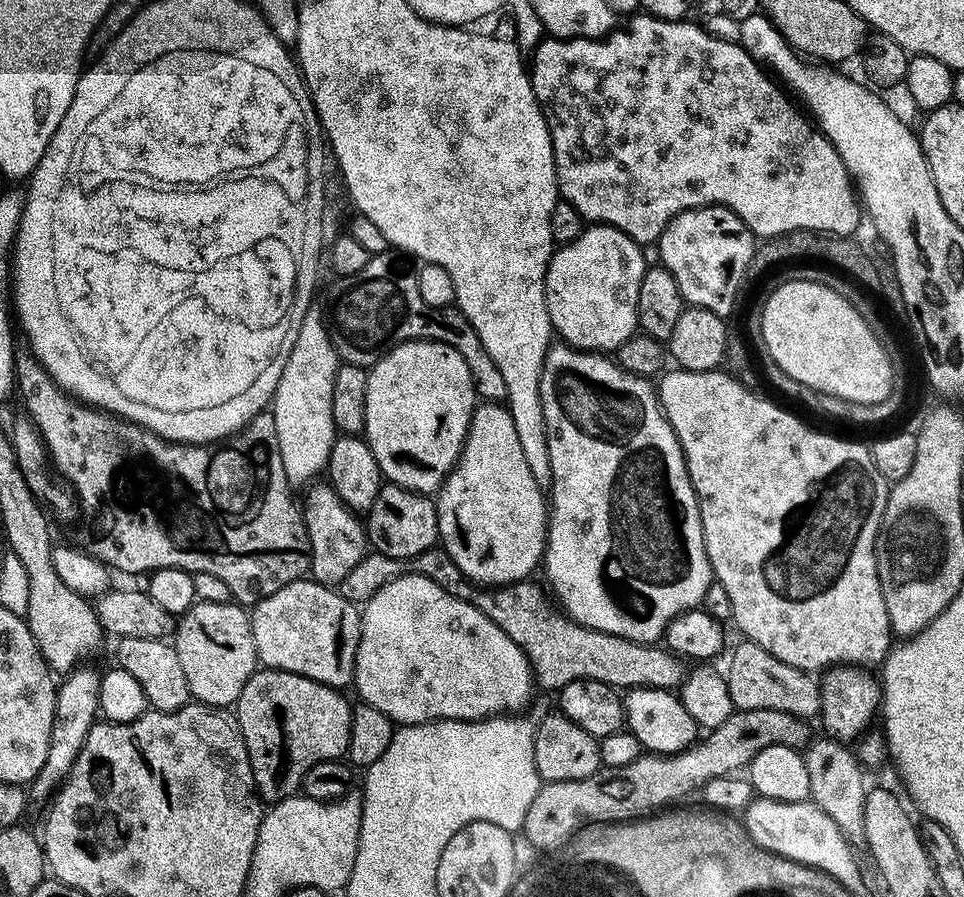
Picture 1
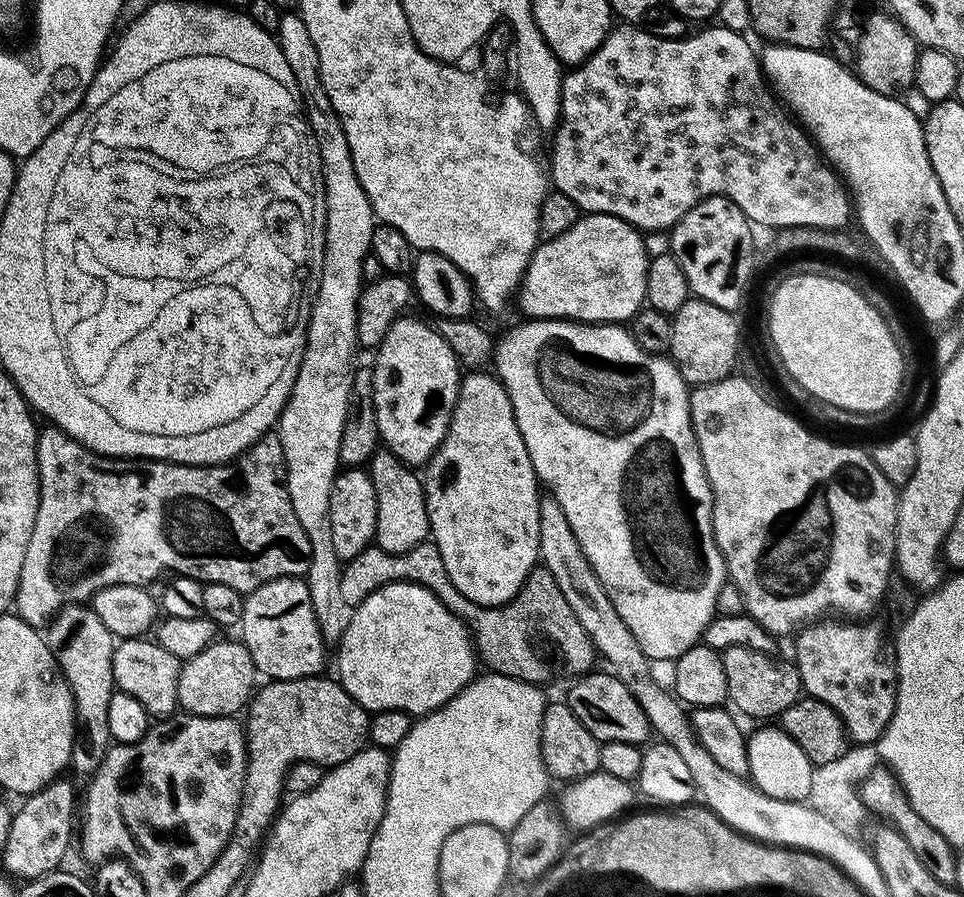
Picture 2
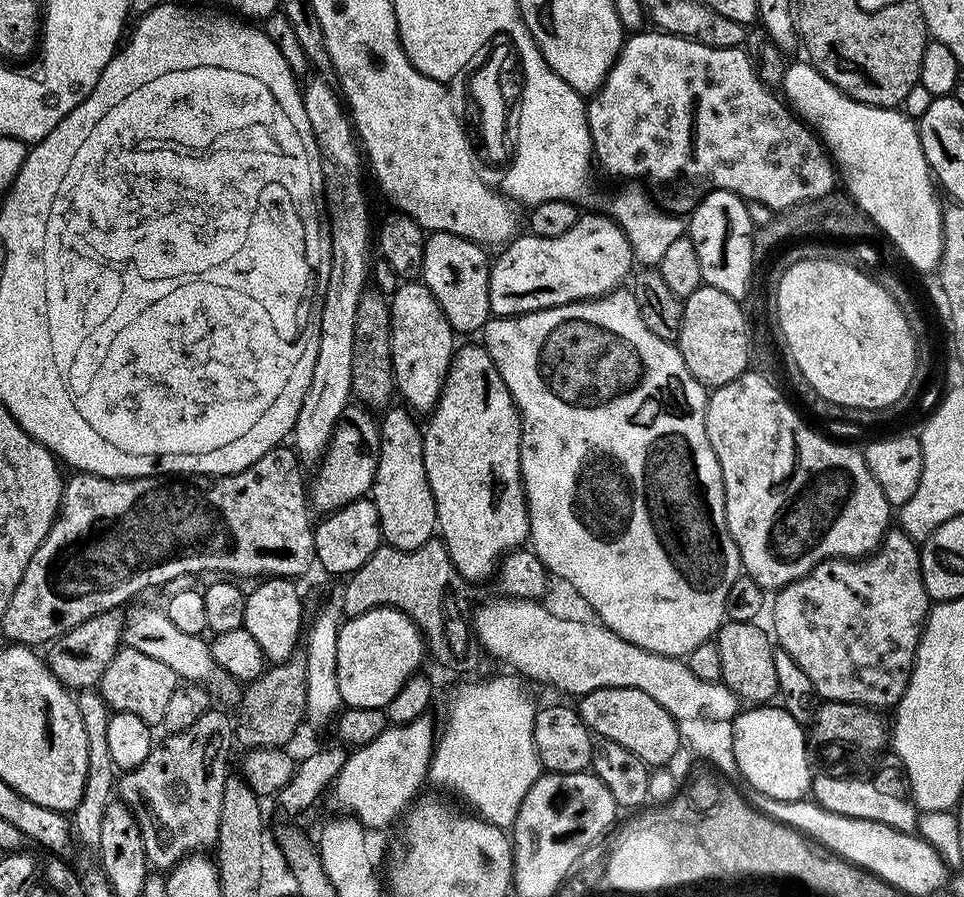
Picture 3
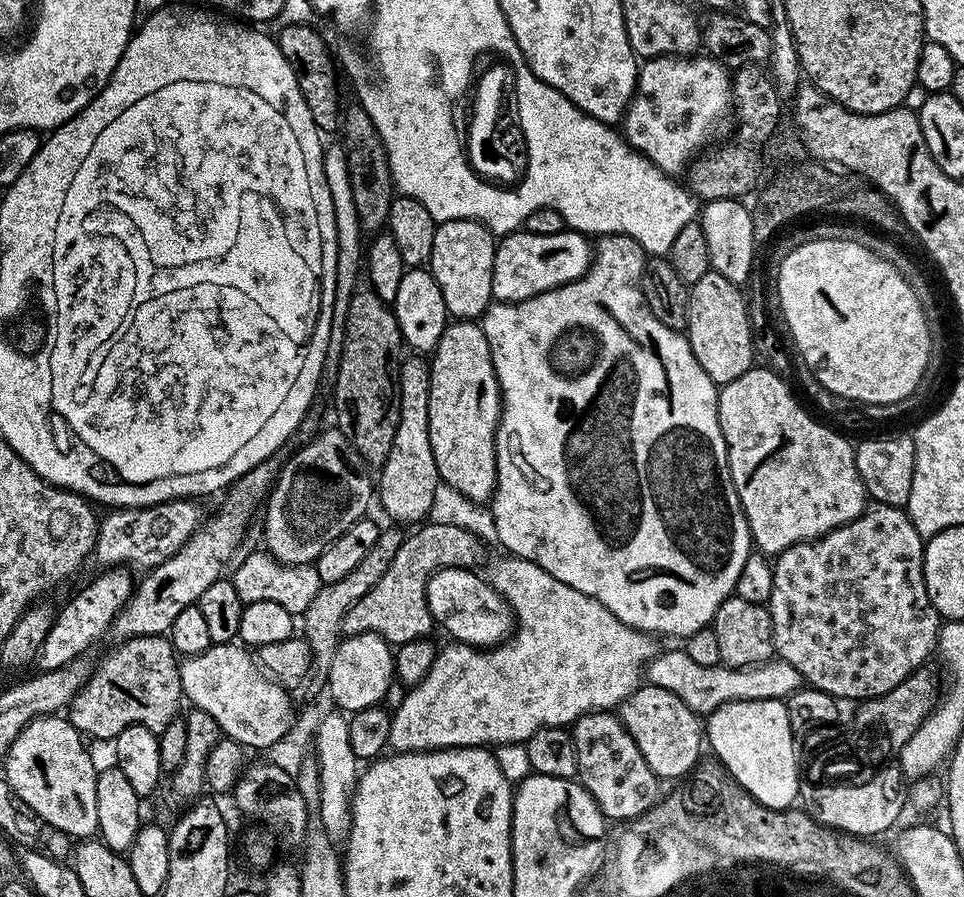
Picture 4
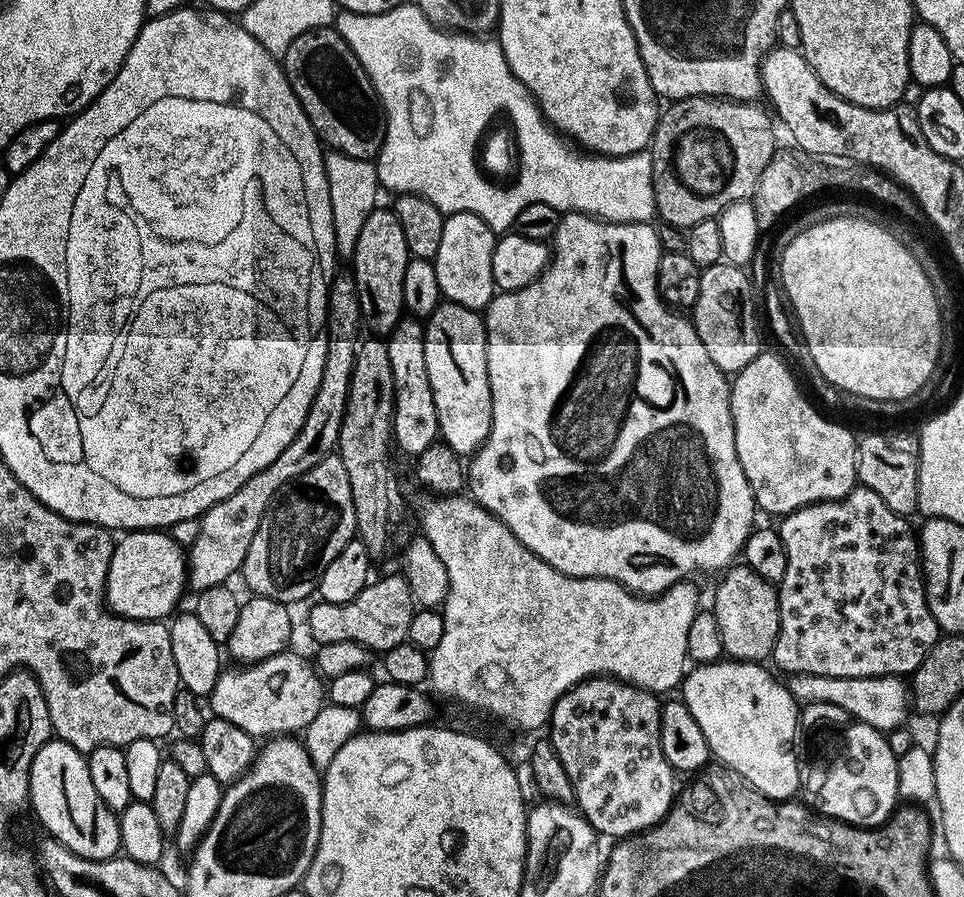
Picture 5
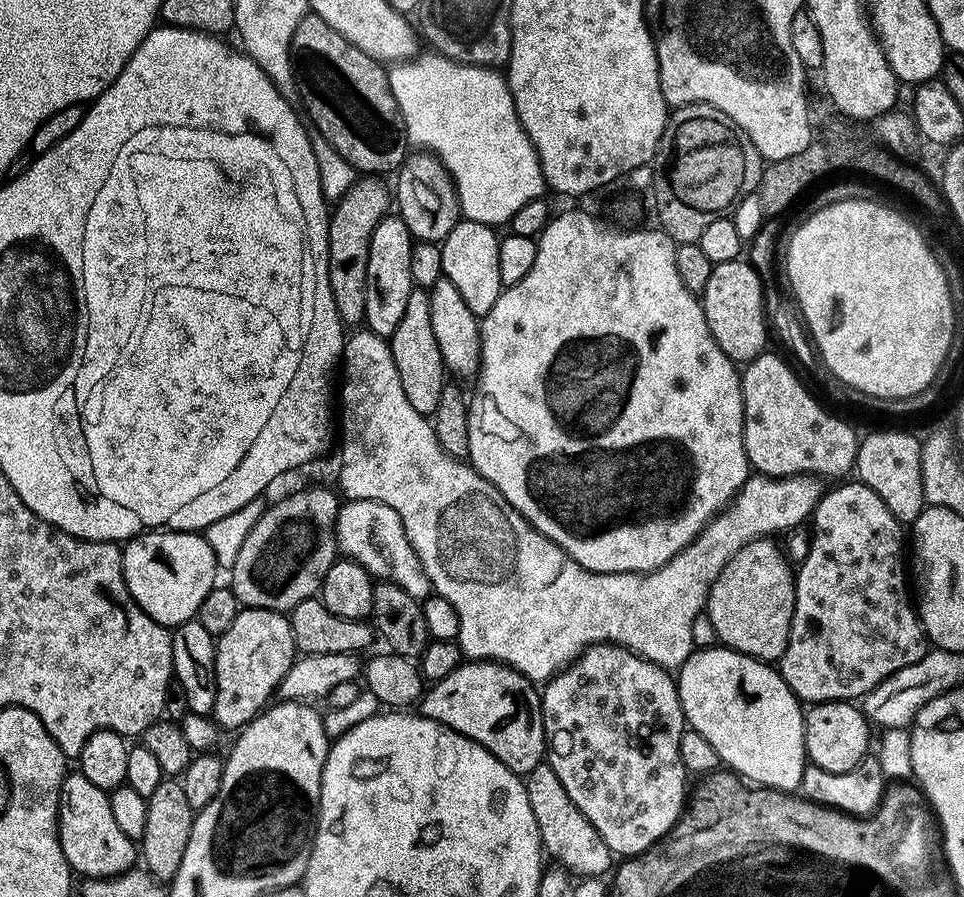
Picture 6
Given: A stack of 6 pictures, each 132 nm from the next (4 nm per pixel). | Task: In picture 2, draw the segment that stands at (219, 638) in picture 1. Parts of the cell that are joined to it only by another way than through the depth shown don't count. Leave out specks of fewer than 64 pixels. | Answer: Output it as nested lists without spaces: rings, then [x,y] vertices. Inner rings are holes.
[[[221,639],[219,642],[213,642],[206,650],[202,650],[196,656],[191,656],[188,660],[183,661],[180,666],[180,673],[178,674],[178,698],[176,699],[177,705],[187,715],[190,716],[236,716],[237,713],[249,703],[250,697],[253,695],[254,689],[257,687],[258,681],[258,673],[256,667],[254,666],[254,662],[250,658],[250,654],[244,649],[243,643],[236,642],[236,644],[231,644],[230,641]]]

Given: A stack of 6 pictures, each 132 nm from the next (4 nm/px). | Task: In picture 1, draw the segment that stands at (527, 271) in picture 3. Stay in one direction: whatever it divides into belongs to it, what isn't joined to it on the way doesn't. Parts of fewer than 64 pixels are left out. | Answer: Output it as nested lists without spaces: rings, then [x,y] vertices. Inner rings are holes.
[[[592,224],[574,242],[559,245],[544,279],[553,333],[582,352],[615,353],[638,332],[638,290],[645,267],[641,245],[609,224]]]

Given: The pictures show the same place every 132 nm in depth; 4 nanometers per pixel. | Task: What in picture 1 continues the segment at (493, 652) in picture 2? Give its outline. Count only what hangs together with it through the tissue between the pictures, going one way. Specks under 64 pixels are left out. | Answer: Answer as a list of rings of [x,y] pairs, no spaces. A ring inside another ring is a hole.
[[[440,546],[418,554],[413,560],[399,560],[375,550],[369,551],[341,580],[338,591],[341,596],[360,606],[383,584],[389,584],[396,576],[405,574],[429,576],[431,580],[438,582],[438,586],[442,586],[442,590],[446,590],[446,594],[454,594],[454,598],[472,600],[474,596],[476,608],[482,610],[482,614],[486,614],[486,618],[490,618],[490,622],[494,622],[498,630],[505,632],[524,651],[524,656],[532,667],[535,683],[539,687],[541,684],[544,688],[559,690],[575,680],[597,680],[617,690],[636,688],[676,690],[684,683],[685,661],[675,652],[664,646],[639,644],[621,636],[582,626],[577,620],[571,620],[559,607],[554,606],[545,589],[532,584],[531,579],[520,580],[516,584],[505,584],[498,588],[480,586],[475,589],[475,596],[472,594],[474,591],[472,581],[464,577],[462,570],[458,570],[458,566]]]

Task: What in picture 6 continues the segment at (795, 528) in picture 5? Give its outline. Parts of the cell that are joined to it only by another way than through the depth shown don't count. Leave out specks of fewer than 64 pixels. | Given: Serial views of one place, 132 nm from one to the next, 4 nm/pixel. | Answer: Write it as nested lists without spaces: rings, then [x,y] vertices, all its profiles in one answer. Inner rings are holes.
[[[859,482],[851,483],[840,484],[837,488],[829,487],[816,503],[816,508],[813,509],[810,517],[811,544],[809,554],[804,561],[798,564],[794,572],[796,578],[794,614],[790,634],[788,635],[788,645],[778,661],[778,671],[781,678],[786,682],[786,686],[790,686],[790,690],[796,695],[796,699],[808,706],[825,704],[831,700],[859,701],[870,690],[874,690],[874,686],[878,686],[883,680],[890,678],[890,674],[902,670],[902,666],[914,666],[914,662],[918,662],[918,658],[922,658],[930,650],[930,641],[924,635],[924,628],[920,625],[917,609],[910,599],[909,581],[908,584],[904,581],[906,556],[905,553],[903,556],[900,551],[903,548],[905,551],[906,548],[905,529],[900,521],[890,514],[890,510],[886,510],[886,502],[882,502],[882,498],[878,498],[878,494],[874,494],[874,490],[870,490],[870,486]]]

